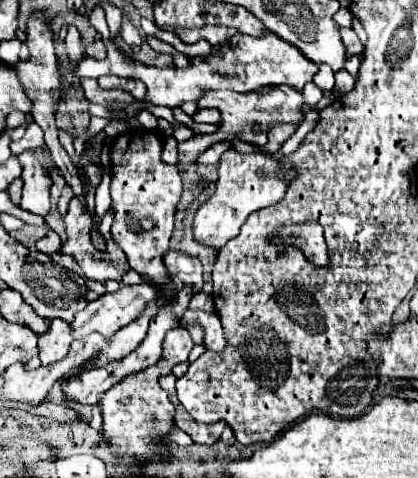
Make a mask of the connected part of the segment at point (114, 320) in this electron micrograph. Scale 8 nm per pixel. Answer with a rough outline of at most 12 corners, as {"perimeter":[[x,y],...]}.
{"perimeter":[[122,285],[90,301],[70,323],[74,339],[106,339],[132,323],[158,287]]}

